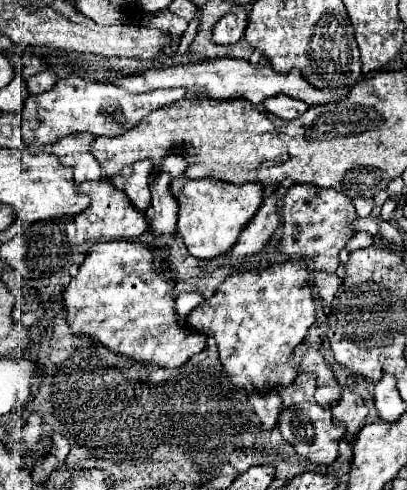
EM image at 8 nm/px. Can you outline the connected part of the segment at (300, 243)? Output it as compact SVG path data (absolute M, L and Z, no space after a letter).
M295 184L287 190L283 198L283 240L279 250L291 258L305 260L313 270L323 270L333 274L339 266L339 252L345 248L347 240L353 236L351 222L357 212L351 198L333 190L319 188L313 184Z

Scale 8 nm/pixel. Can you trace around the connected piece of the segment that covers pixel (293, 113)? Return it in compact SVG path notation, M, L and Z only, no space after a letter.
M285 94L267 98L263 104L265 104L265 108L267 108L271 114L275 114L275 116L279 116L279 118L285 118L285 120L299 118L299 116L305 114L305 110L307 110L305 102L299 102L299 100L295 100L295 98L285 96Z

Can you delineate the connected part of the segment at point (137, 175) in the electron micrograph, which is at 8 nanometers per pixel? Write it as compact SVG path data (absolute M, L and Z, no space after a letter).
M143 160L143 162L137 162L137 164L121 170L121 174L113 176L113 184L117 188L121 188L139 210L147 210L149 200L151 200L149 186L147 186L151 168L153 168L153 164Z

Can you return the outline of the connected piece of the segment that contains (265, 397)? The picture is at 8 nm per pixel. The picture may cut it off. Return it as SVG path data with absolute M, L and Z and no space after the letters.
M269 390L269 394L249 394L249 398L257 416L263 422L261 430L275 428L279 420L279 404L281 404L281 396L277 394L277 390Z

